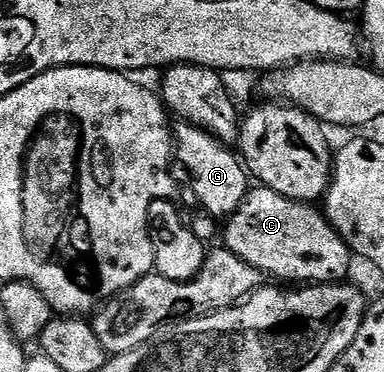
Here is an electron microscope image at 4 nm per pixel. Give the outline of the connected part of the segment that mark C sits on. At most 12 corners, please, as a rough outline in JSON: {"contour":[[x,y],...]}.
{"contour":[[258,185],[224,246],[263,276],[341,283],[352,252],[317,206]]}

